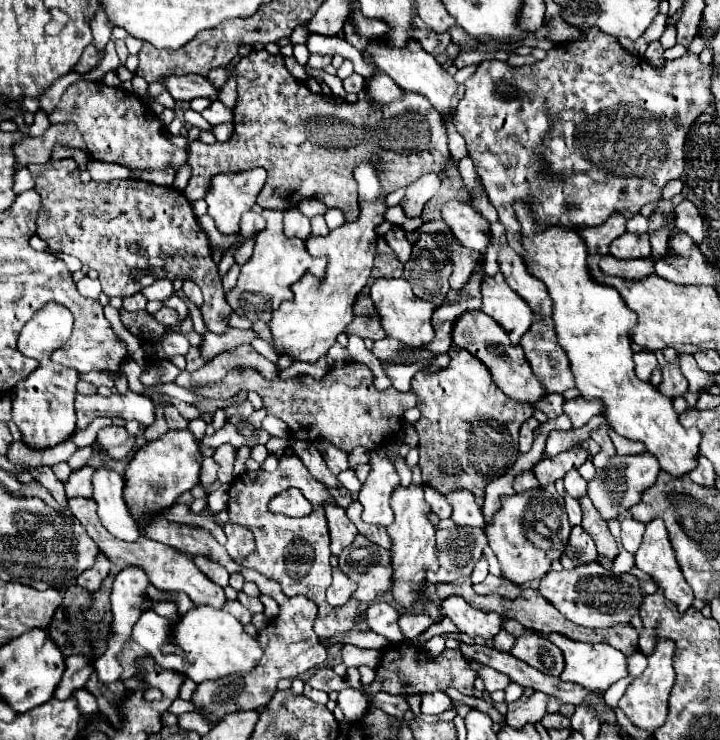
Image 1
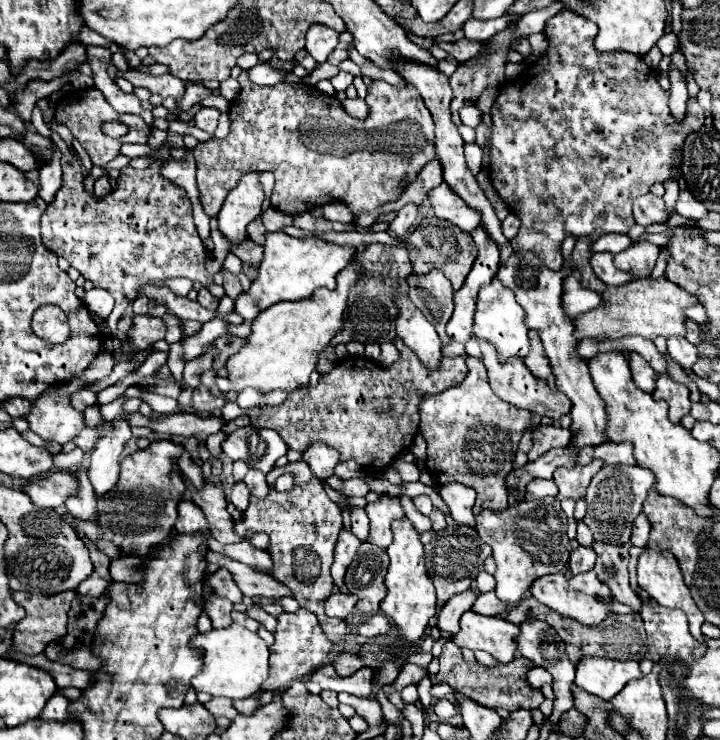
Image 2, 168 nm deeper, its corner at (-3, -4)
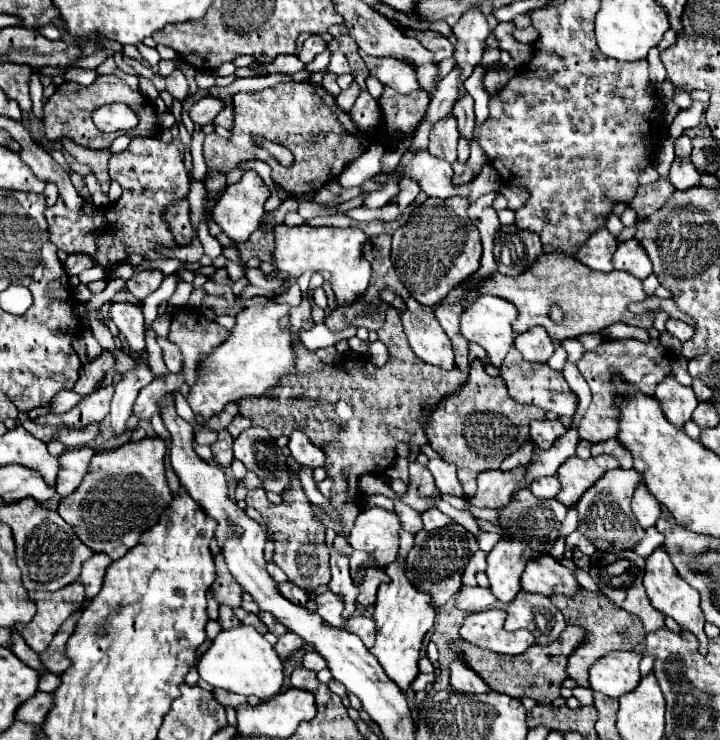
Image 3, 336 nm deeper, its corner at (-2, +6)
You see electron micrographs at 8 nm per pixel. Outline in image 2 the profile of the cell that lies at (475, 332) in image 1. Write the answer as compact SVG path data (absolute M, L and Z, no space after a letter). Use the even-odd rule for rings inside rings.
M476 339L480 349L482 349L482 363L488 369L488 381L492 391L506 403L520 407L520 409L528 409L530 413L538 413L538 415L546 415L550 419L560 419L562 415L566 415L570 411L570 401L566 395L562 395L560 391L552 391L548 387L546 381L536 379L528 367L524 365L522 359L510 359L508 363L500 363L500 357L496 355L496 347L492 347L492 343L484 343L484 339Z

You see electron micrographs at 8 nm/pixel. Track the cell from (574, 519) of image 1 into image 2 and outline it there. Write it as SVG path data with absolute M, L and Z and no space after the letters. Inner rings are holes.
M578 521L578 529L576 529L576 541L580 545L588 545L592 547L592 531L584 521Z

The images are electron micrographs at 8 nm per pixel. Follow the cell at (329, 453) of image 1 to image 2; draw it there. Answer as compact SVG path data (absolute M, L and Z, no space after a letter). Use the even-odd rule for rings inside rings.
M314 443L304 451L302 459L312 467L312 473L316 477L326 479L334 475L334 467L340 463L340 453L324 443Z

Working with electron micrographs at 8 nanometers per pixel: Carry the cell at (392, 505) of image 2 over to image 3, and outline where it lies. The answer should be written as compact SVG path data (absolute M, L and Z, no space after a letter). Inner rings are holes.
M373 507L359 513L351 535L349 545L359 551L373 555L375 567L385 569L397 557L399 549L399 515Z

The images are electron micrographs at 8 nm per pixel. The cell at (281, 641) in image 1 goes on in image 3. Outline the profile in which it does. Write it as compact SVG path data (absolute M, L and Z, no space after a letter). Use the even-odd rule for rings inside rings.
M285 633L283 637L279 637L279 641L277 641L277 645L275 645L275 651L277 651L277 655L283 659L283 661L287 661L295 651L299 651L303 647L303 641L295 635L295 633Z

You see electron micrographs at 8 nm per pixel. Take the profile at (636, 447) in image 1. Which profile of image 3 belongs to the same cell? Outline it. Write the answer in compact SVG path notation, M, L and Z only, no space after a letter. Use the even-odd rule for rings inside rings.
M609 439L609 441L595 443L593 449L591 449L591 455L597 457L597 455L601 455L601 453L613 455L623 469L631 469L631 467L633 467L633 457L631 457L631 453L629 453L617 439Z

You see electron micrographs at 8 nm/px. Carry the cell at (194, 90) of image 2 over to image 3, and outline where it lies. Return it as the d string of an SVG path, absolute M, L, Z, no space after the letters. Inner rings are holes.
M179 69L173 71L165 81L167 81L167 91L169 91L175 99L183 101L183 99L187 97L187 89L189 89L189 85L187 85L185 75L183 75Z

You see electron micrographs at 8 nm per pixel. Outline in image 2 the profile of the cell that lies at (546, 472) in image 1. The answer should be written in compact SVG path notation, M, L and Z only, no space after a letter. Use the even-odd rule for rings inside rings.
M600 459L590 461L588 465L576 465L572 469L558 467L554 471L554 483L558 485L558 499L580 499L586 495L590 479L600 471L604 463Z

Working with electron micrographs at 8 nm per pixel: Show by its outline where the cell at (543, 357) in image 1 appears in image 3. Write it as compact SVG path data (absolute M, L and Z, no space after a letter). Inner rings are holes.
M535 327L517 335L515 349L521 349L521 355L527 361L535 361L535 363L545 363L555 351L553 341L543 327Z

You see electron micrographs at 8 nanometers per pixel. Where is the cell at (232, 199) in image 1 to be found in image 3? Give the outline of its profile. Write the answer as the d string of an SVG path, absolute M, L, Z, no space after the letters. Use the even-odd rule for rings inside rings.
M255 171L243 173L241 181L235 185L229 185L219 201L213 207L213 221L221 227L221 231L233 239L235 243L243 243L249 239L249 235L259 227L261 217L265 213L265 201L271 197L269 187L263 183L263 179Z

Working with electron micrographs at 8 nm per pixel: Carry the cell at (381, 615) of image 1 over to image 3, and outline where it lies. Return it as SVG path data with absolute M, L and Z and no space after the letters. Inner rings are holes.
M351 617L347 619L347 631L361 637L361 641L367 645L367 649L375 643L375 623L369 617Z

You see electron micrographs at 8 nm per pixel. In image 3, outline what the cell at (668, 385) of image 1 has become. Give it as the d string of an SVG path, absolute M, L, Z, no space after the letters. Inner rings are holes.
M667 377L663 383L657 385L655 397L661 403L663 415L677 427L683 429L683 425L691 419L697 399L691 387L683 387L675 381L675 377Z

